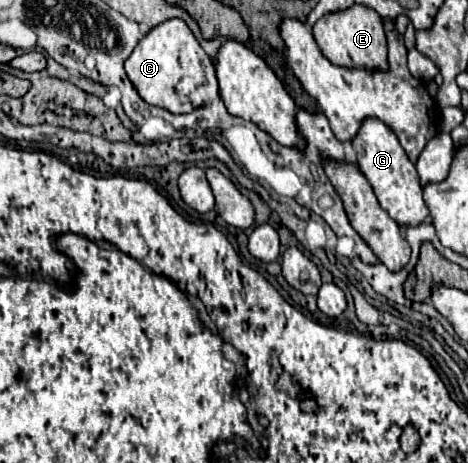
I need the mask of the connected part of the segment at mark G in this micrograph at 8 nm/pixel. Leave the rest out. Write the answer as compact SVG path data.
M366 119L352 141L358 153L358 165L368 183L372 185L380 205L390 213L390 217L402 227L414 227L424 223L428 217L428 207L422 199L422 187L418 181L418 173L414 163L408 159L406 151L398 143L398 137L380 121L380 119Z

